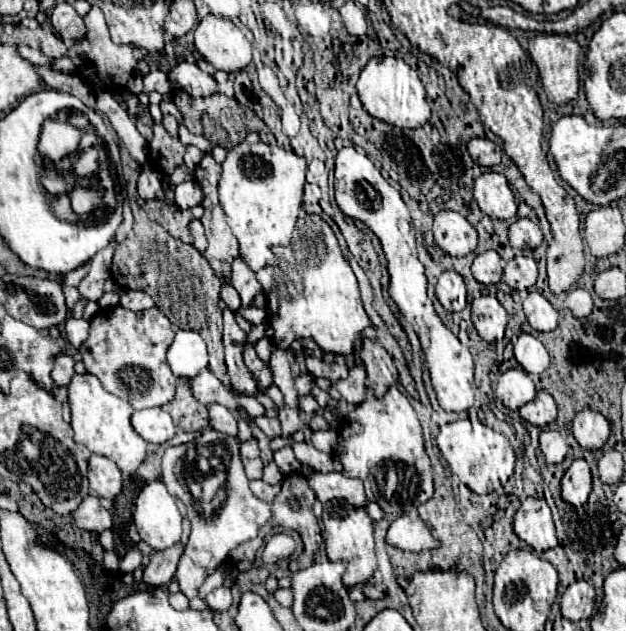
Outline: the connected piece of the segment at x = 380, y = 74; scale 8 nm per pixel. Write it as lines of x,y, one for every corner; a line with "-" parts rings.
371,58
357,80
357,92
363,108
377,120
399,128
421,128
431,116
425,100
425,88
419,74
401,58

